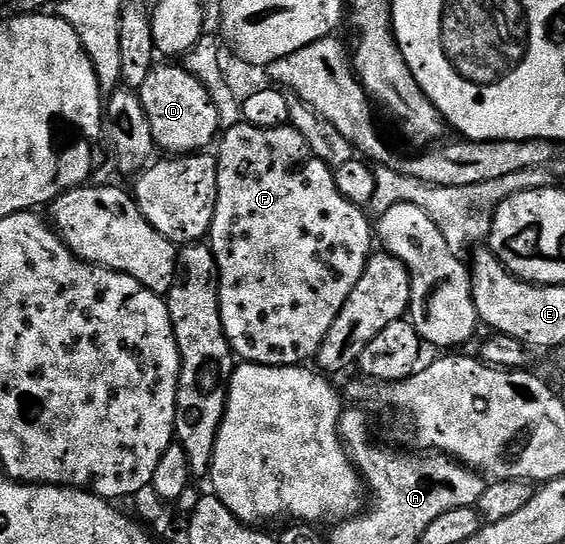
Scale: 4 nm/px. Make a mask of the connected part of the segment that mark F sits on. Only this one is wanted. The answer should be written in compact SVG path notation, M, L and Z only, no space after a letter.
M241 123L225 130L217 142L216 160L218 162L218 190L216 191L216 207L212 227L208 234L208 244L218 264L218 298L220 299L220 315L224 335L233 349L235 358L252 365L302 365L309 359L317 358L320 347L324 343L324 335L336 323L336 315L340 315L340 307L352 295L352 287L360 283L360 275L364 275L366 265L372 256L372 221L365 217L363 210L353 205L337 190L334 169L316 157L305 142L304 135L287 123L265 129L262 126Z

